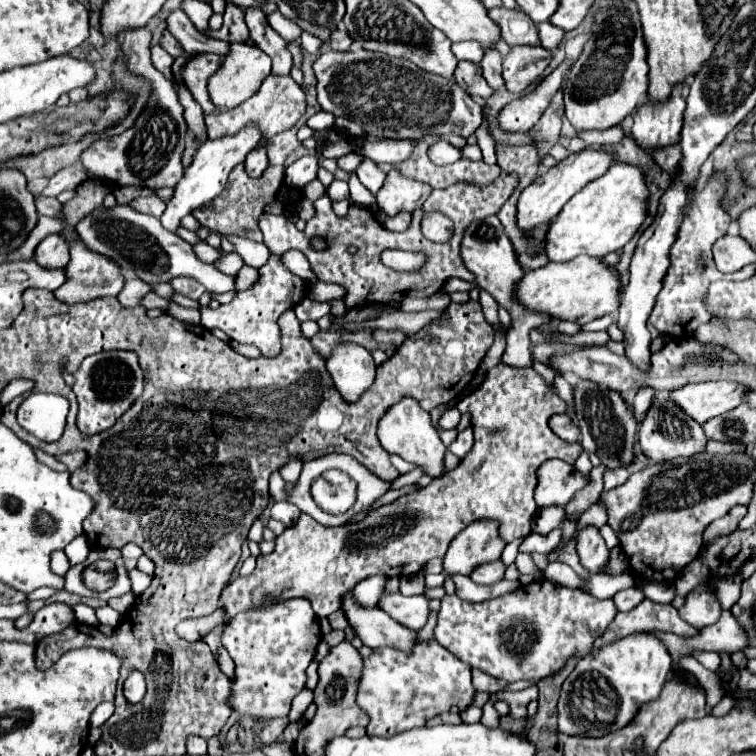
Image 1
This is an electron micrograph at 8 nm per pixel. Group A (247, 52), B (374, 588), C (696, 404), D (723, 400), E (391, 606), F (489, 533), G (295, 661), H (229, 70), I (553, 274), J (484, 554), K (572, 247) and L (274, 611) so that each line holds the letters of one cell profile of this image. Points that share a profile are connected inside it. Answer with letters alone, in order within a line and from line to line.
A H
B
C D
E
F J
G L
I
K

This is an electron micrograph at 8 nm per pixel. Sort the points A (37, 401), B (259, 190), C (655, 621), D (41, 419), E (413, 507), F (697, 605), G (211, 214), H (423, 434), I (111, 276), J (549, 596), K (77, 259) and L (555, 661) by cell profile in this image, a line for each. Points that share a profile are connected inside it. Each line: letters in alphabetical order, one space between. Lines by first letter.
A D
B G
C
E
F
H
I K
J L

